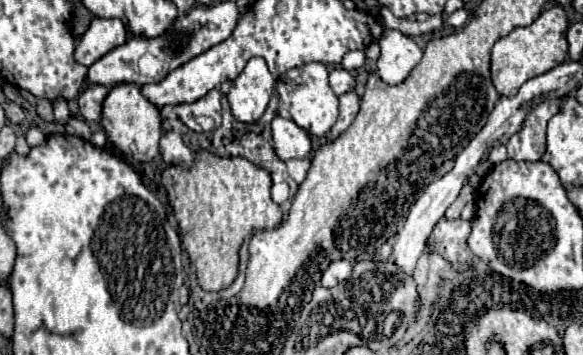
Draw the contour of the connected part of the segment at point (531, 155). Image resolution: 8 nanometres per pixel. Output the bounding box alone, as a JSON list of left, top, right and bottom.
[506,99,562,161]

